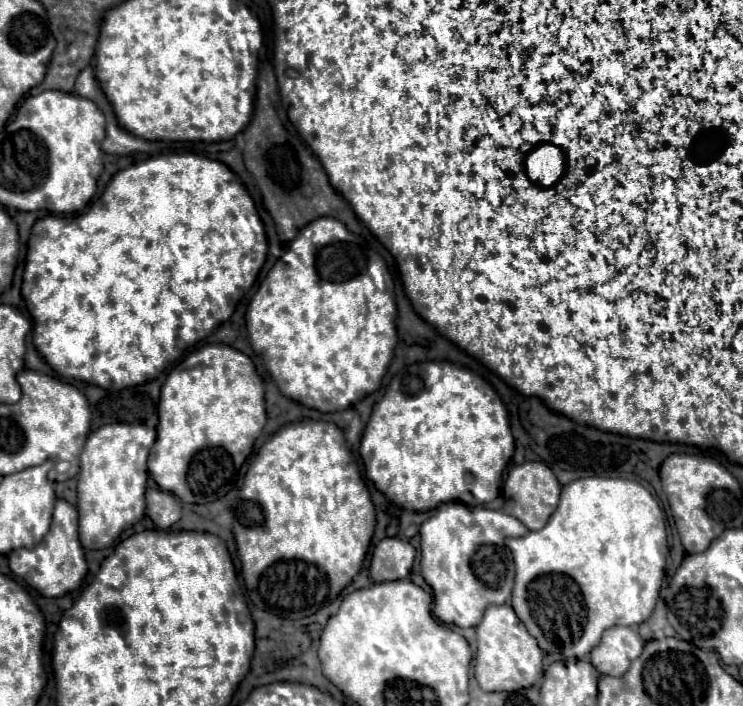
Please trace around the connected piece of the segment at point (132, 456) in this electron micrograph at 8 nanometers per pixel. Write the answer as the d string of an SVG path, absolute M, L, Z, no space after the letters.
M143 423L105 424L97 432L89 434L81 452L81 470L76 477L78 530L83 548L107 548L127 526L133 526L143 518L147 456L153 442L155 430Z

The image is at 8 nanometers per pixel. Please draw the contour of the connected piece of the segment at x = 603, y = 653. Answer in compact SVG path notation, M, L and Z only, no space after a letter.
M613 626L605 630L599 646L589 654L591 664L607 676L623 676L643 650L643 638L635 628Z

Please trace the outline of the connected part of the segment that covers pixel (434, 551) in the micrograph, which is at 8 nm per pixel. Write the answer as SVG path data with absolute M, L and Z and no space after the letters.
M461 502L441 504L435 514L421 526L421 574L425 582L433 588L433 614L445 622L459 628L471 628L481 622L483 612L493 604L507 604L511 600L513 588L513 558L511 552L503 552L503 540L507 536L525 536L529 530L513 516L501 510L489 508L467 508Z

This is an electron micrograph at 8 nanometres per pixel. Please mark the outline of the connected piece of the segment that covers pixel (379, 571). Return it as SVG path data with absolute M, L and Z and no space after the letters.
M383 538L371 556L369 574L373 582L407 578L415 560L415 548L399 538Z

